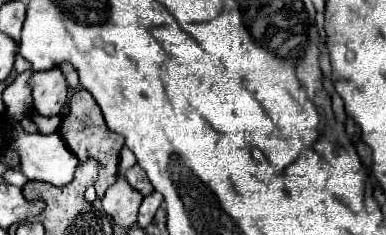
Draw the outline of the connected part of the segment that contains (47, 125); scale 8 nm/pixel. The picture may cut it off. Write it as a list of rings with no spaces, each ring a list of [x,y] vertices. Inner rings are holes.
[[[27,109],[25,111],[25,117],[29,117],[37,127],[39,127],[39,133],[55,133],[55,131],[59,131],[59,123],[61,123],[61,119],[55,115],[55,117],[39,117],[39,113],[37,111],[31,111],[31,109]]]

